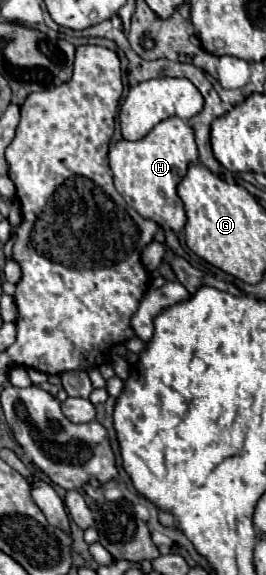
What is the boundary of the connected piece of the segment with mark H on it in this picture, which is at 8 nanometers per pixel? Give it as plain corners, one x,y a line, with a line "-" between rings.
172,116
154,126
142,140
120,140
112,144
108,160
114,174
116,190
140,216
154,220
162,228
170,228
174,232
180,232
184,228
186,214
182,208
182,200
176,194
176,186
184,178
188,164
198,160
198,148
192,128
184,120

